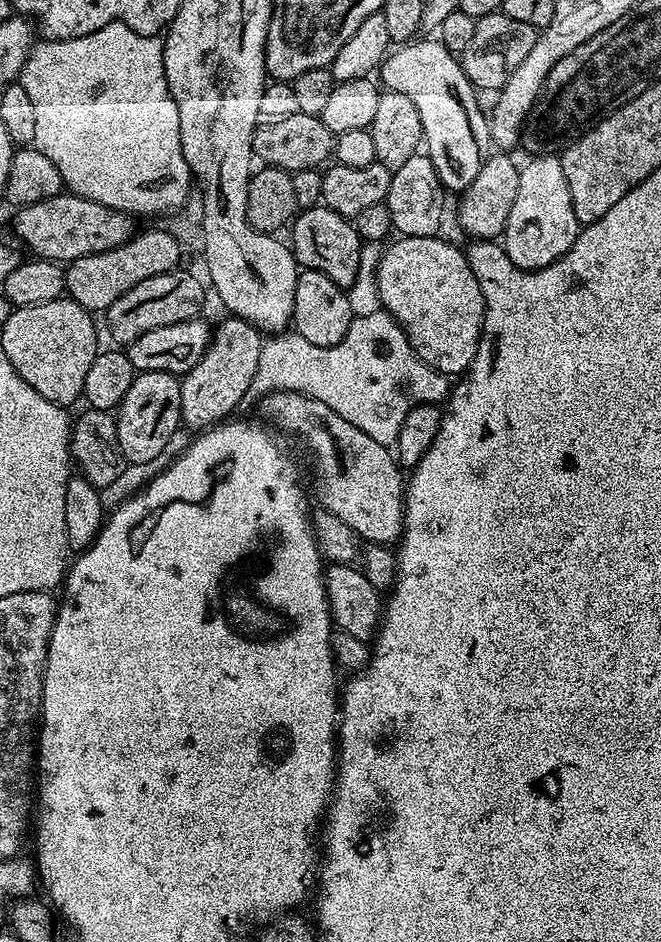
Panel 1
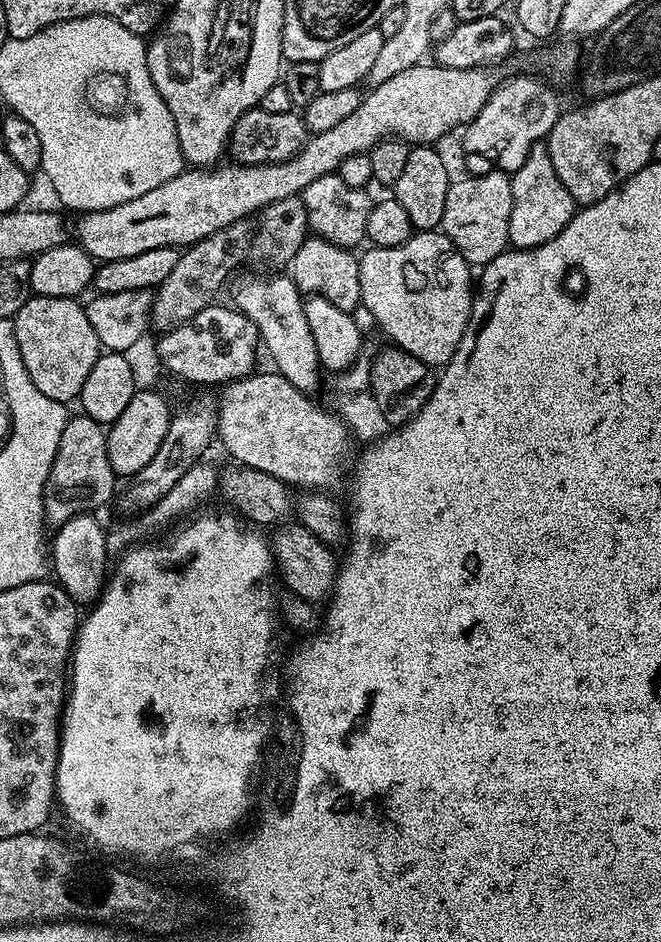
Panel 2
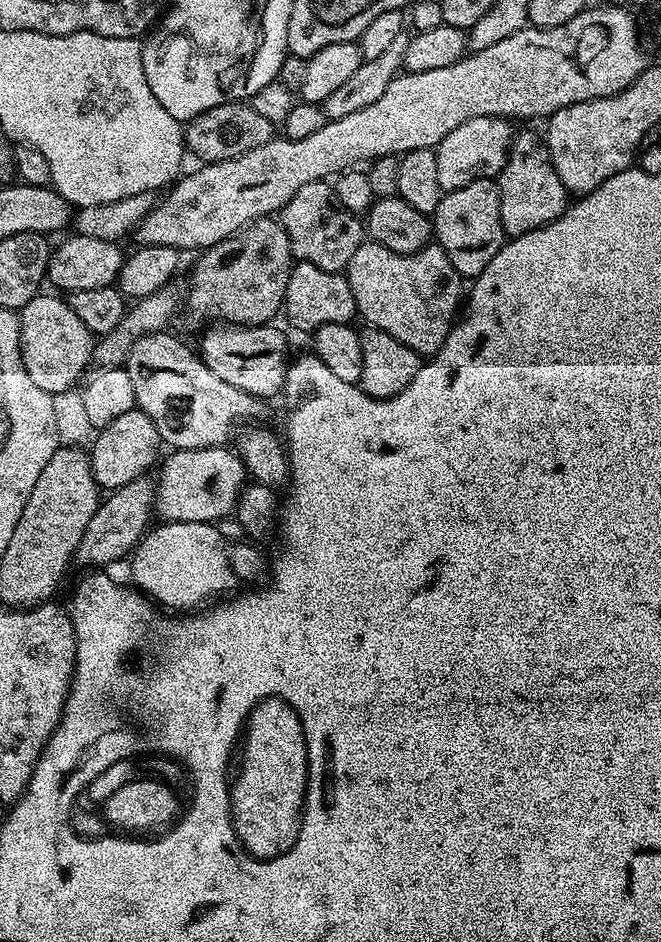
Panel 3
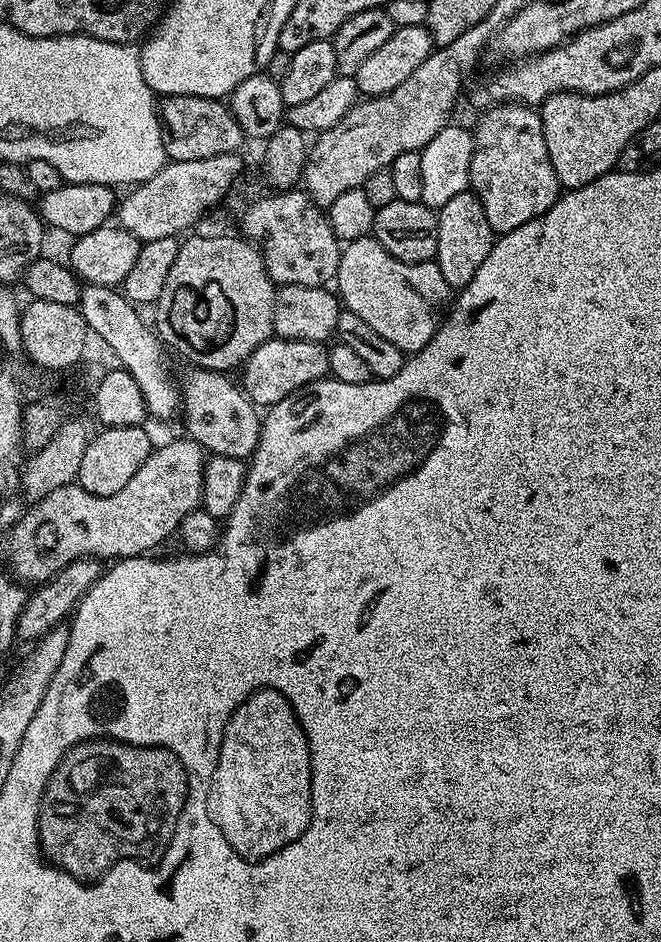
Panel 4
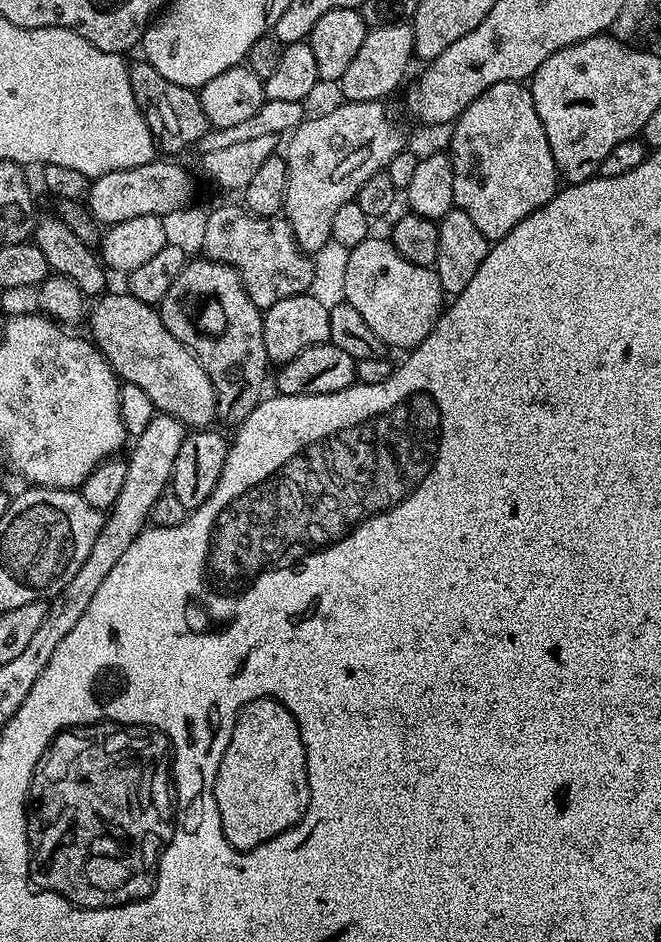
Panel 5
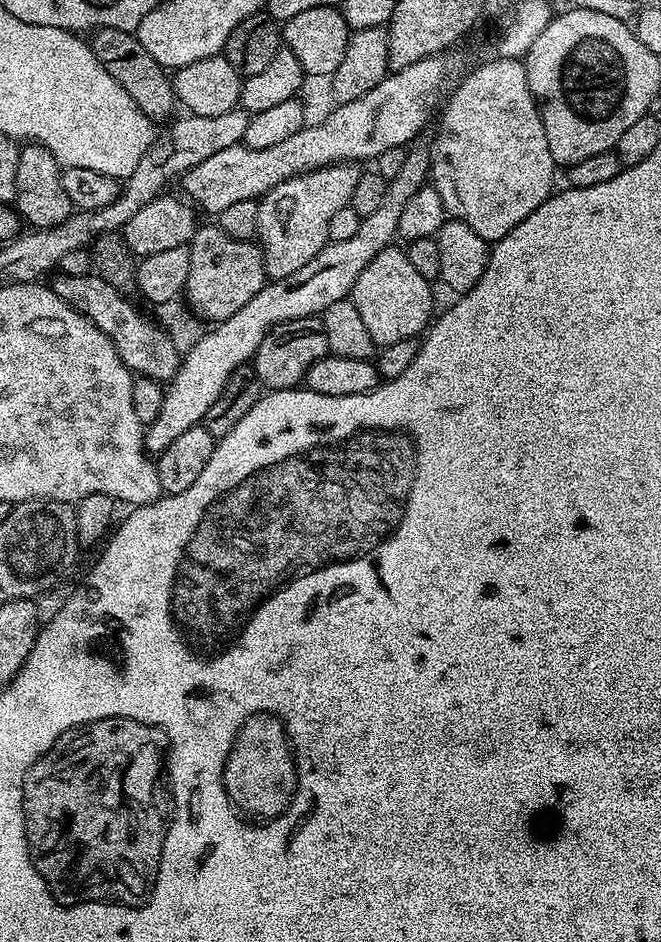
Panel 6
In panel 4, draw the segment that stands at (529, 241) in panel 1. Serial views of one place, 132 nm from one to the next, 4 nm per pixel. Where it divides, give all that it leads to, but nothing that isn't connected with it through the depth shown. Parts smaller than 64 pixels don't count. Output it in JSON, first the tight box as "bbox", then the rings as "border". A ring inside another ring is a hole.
{"bbox":[470,102,562,234],"border":[[[509,102],[494,104],[483,113],[474,127],[474,158],[470,162],[470,191],[482,202],[486,210],[486,222],[490,222],[493,233],[503,234],[518,230],[530,218],[538,218],[562,195],[554,166],[550,166],[550,154],[546,154],[546,138],[542,134],[542,118],[535,107]]]}

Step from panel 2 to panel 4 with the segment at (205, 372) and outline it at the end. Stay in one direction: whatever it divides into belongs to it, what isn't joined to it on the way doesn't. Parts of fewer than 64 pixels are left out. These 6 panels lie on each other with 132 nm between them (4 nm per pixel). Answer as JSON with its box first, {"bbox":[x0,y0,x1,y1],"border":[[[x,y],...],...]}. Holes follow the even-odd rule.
{"bbox":[242,338,329,406],"border":[[[273,338],[258,346],[258,350],[254,350],[254,354],[250,354],[244,361],[242,388],[253,404],[271,406],[294,394],[297,388],[325,379],[329,375],[329,366],[328,348],[323,343]]]}

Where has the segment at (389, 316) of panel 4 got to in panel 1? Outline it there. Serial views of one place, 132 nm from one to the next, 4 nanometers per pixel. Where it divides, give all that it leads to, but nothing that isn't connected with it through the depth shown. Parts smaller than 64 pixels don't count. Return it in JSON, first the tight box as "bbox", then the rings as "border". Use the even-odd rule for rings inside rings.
{"bbox":[376,236,484,378],"border":[[[405,236],[397,239],[397,244],[389,243],[383,249],[380,265],[376,268],[376,289],[380,295],[380,307],[389,312],[402,326],[410,346],[435,372],[449,378],[459,377],[467,372],[478,354],[480,331],[484,329],[484,299],[470,270],[467,255],[460,252],[448,240],[435,236]]]}

